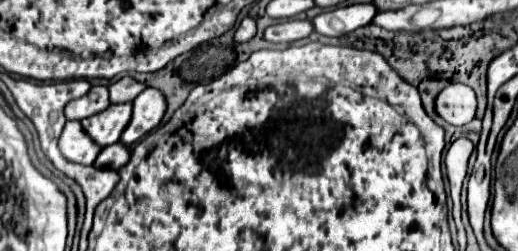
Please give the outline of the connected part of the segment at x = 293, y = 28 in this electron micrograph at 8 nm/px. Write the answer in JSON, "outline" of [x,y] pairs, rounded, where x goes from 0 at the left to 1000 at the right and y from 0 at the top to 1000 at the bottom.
{"outline":[[[560,76],[560,84],[544,84],[537,100],[525,100],[514,116],[510,147],[514,163],[525,171],[564,171],[575,155],[595,147],[606,124],[606,100],[595,76]]]}

